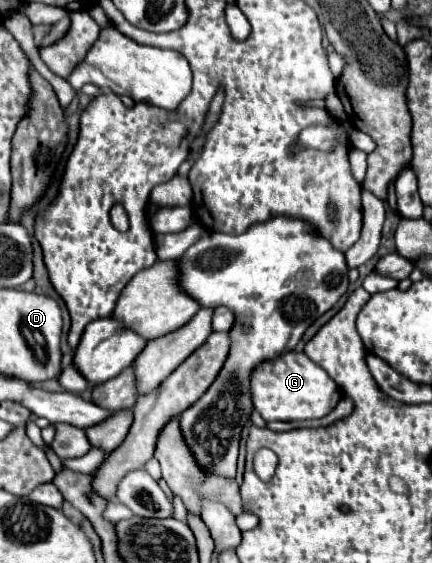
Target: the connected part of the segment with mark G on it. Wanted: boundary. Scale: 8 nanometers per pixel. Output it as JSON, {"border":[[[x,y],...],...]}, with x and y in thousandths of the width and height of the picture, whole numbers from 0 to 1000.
{"border":[[[671,623],[632,643],[609,643],[609,650],[595,650],[595,664],[586,664],[586,703],[586,718],[613,750],[683,750],[762,735],[794,696],[757,661],[704,625]]]}

